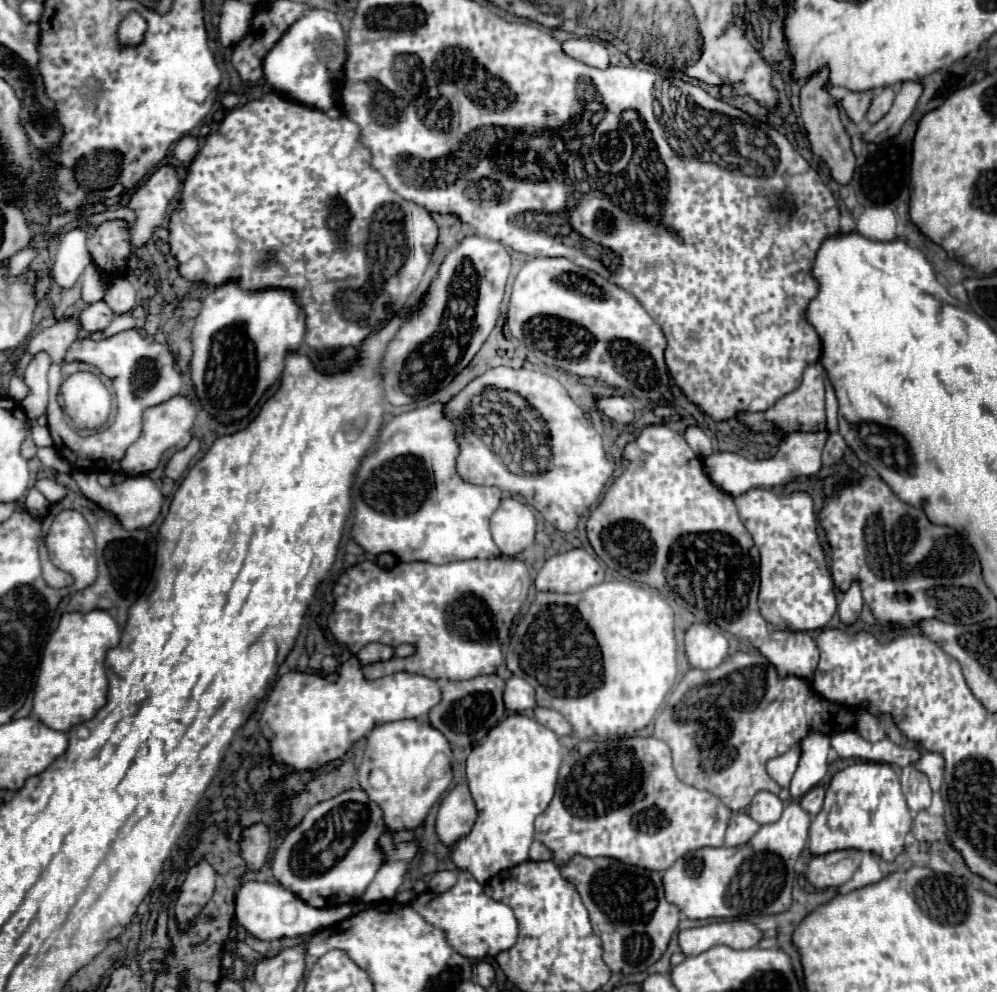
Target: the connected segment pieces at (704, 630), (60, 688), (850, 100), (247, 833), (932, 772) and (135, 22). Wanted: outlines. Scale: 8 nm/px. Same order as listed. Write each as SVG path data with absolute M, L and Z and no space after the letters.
M692 624L684 638L686 656L692 668L716 668L728 656L728 640L706 624Z
M92 610L92 612L66 612L60 618L58 628L50 636L44 654L42 654L42 664L40 664L40 674L36 680L34 688L34 702L32 702L32 712L36 718L46 724L52 730L58 732L70 732L74 726L90 720L104 704L106 704L106 694L108 694L108 678L104 672L104 658L110 648L114 648L120 642L120 628L114 622L114 618L104 612L104 610Z
M846 92L846 96L842 98L844 110L856 124L860 124L866 118L870 102L872 102L872 92Z
M256 824L244 830L242 840L242 858L246 860L248 870L260 870L266 864L270 852L270 834L264 824Z
M924 752L924 756L916 762L916 768L924 772L930 778L932 790L940 792L942 780L944 780L944 758L938 752Z
M132 10L132 12L128 12L128 16L118 26L118 32L116 32L118 34L118 44L128 46L128 48L138 46L144 40L146 30L148 30L146 20L138 12Z

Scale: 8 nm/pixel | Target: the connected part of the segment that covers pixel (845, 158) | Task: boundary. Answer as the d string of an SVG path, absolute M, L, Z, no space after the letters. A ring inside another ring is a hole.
M824 66L822 70L818 70L816 74L812 74L810 78L806 78L806 82L800 88L800 106L802 106L802 120L804 120L804 128L808 132L808 140L812 144L814 154L818 154L830 168L832 178L838 184L848 184L852 180L854 168L856 168L856 156L852 152L852 142L850 136L844 128L844 124L840 122L840 108L838 104L830 98L828 92L828 66Z

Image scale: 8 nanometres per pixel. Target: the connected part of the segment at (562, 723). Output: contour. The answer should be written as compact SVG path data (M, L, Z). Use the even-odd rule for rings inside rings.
M534 708L534 712L536 712L536 720L546 728L550 728L556 736L572 736L572 726L560 712L548 708Z

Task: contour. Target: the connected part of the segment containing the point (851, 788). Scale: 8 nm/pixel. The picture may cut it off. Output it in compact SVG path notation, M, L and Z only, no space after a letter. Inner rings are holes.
M860 762L840 770L826 790L822 812L812 818L808 838L810 852L818 856L834 850L854 848L860 852L878 854L886 862L899 859L897 872L908 872L912 866L930 868L946 876L957 876L958 872L962 872L938 852L930 852L928 856L924 854L924 858L920 858L918 844L914 844L912 838L912 826L920 812L908 808L908 802L902 796L900 774L902 768L878 762Z

